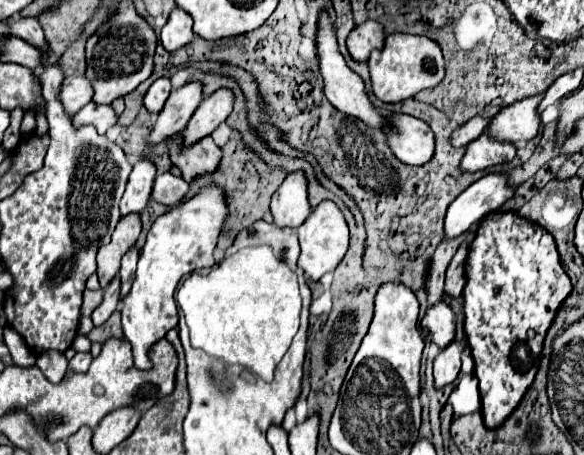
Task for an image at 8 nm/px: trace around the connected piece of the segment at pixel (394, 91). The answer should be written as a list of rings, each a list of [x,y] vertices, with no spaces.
[[[396,33],[386,37],[382,51],[372,51],[370,61],[374,95],[384,103],[400,103],[414,97],[422,89],[432,89],[444,79],[444,57],[440,47],[428,37]]]

